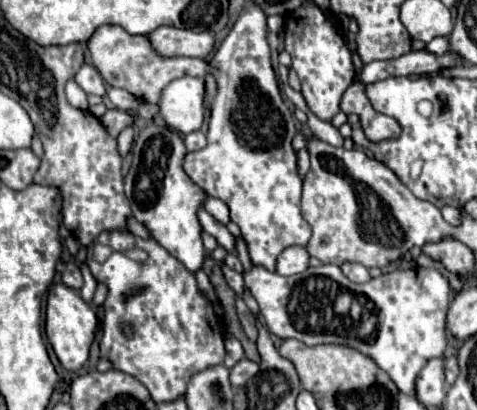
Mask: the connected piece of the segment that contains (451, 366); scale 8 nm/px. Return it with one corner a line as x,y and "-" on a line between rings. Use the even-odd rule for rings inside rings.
456,355
446,359
444,371
446,371
446,383
448,383
448,385
454,385
456,377
458,377
458,359
456,359

